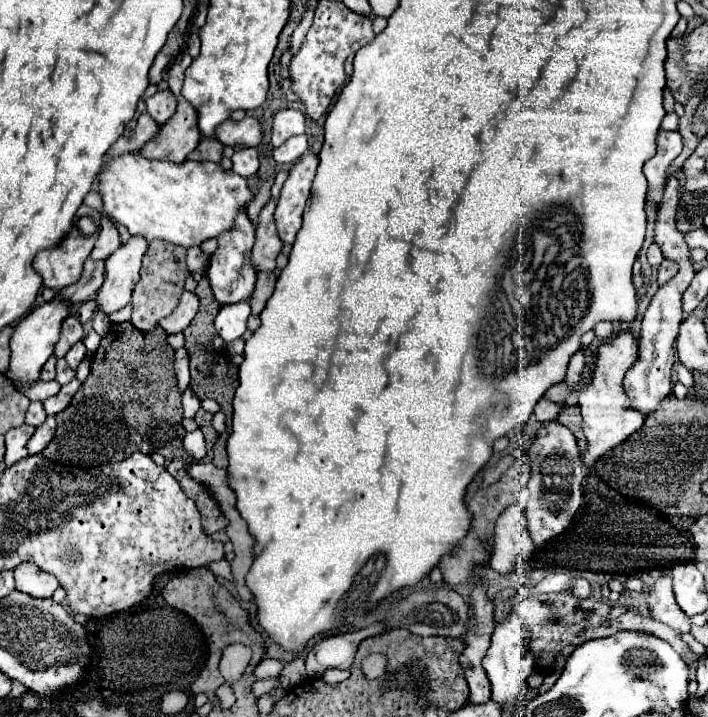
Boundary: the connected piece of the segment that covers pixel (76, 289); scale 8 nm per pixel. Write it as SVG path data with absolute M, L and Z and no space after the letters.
M89 258L85 262L85 270L83 270L81 278L75 284L63 288L61 294L65 298L69 298L77 306L79 302L89 300L93 294L97 294L97 290L101 288L103 280L105 280L105 264L103 264L103 260Z

